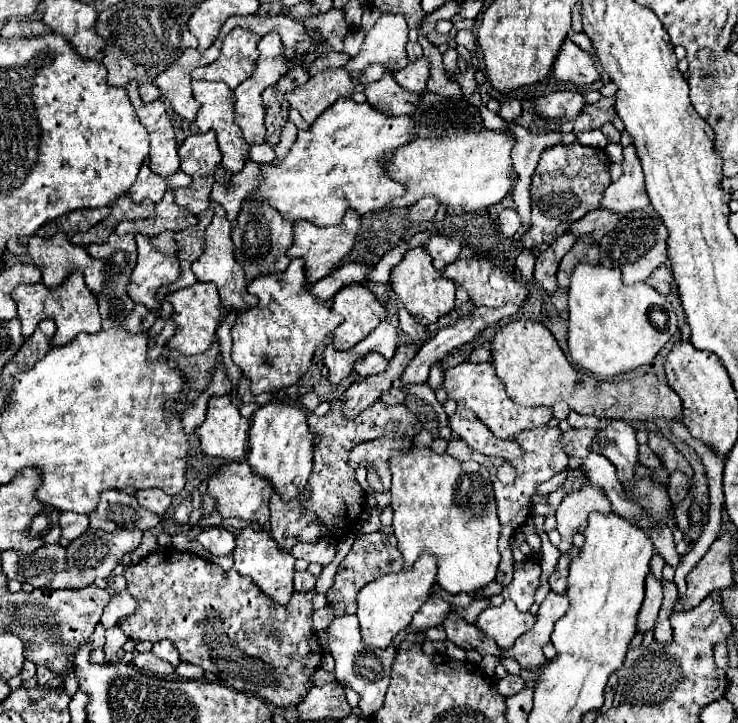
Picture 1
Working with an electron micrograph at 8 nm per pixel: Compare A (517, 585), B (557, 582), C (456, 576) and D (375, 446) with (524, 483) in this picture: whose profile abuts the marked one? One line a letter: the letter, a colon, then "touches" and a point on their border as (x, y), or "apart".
A: touches (512, 575)
B: apart
C: touches (499, 536)
D: apart

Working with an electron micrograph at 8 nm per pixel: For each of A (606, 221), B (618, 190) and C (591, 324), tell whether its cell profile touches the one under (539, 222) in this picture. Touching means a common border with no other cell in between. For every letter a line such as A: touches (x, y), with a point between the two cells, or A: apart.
A: touches (581, 217)
B: touches (602, 193)
C: apart

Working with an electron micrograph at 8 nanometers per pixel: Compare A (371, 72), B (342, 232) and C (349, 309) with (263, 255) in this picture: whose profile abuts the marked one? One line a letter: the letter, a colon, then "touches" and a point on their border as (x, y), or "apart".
A: apart
B: touches (291, 243)
C: apart

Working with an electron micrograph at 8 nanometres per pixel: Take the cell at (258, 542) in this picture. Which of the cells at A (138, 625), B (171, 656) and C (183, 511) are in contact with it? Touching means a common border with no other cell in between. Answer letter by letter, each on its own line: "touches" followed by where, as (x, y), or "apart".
A: touches (261, 589)
B: apart
C: apart

